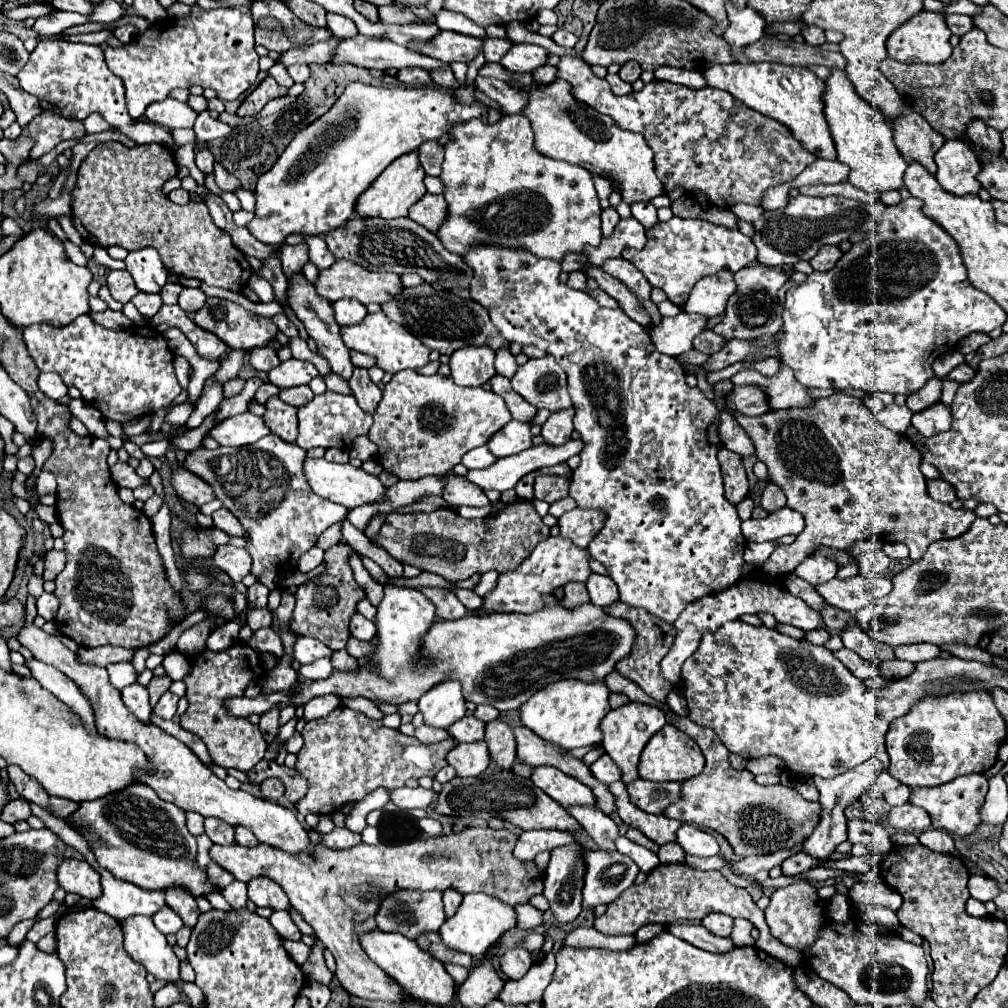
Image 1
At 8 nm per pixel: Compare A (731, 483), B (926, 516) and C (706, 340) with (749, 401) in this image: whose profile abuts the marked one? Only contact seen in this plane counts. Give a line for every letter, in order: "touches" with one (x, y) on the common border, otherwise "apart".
A: apart
B: touches (742, 413)
C: apart

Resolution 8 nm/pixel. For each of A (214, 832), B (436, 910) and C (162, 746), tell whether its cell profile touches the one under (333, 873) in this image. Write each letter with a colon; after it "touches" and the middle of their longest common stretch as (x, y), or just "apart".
A: touches (224, 845)
B: touches (398, 889)
C: touches (292, 853)

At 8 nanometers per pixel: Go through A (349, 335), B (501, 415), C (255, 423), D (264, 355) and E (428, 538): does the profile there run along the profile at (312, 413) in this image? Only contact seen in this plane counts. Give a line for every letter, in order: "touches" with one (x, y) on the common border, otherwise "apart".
A: apart
B: touches (371, 424)
C: apart
D: apart
E: apart

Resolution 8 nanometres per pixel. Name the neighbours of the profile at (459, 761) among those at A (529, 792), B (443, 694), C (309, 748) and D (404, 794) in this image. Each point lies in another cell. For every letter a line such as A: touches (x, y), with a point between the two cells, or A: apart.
A: touches (467, 776)
B: apart
C: touches (449, 751)
D: apart

